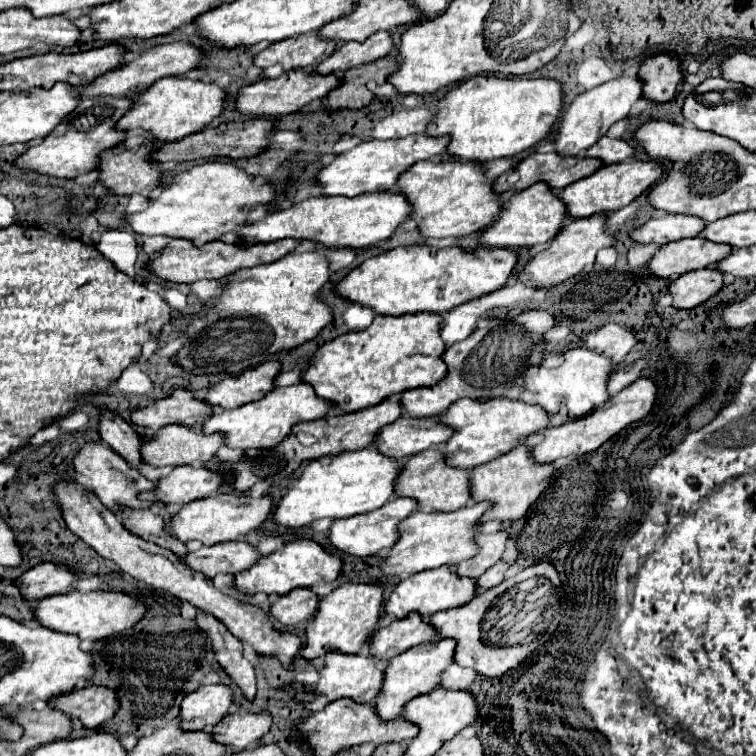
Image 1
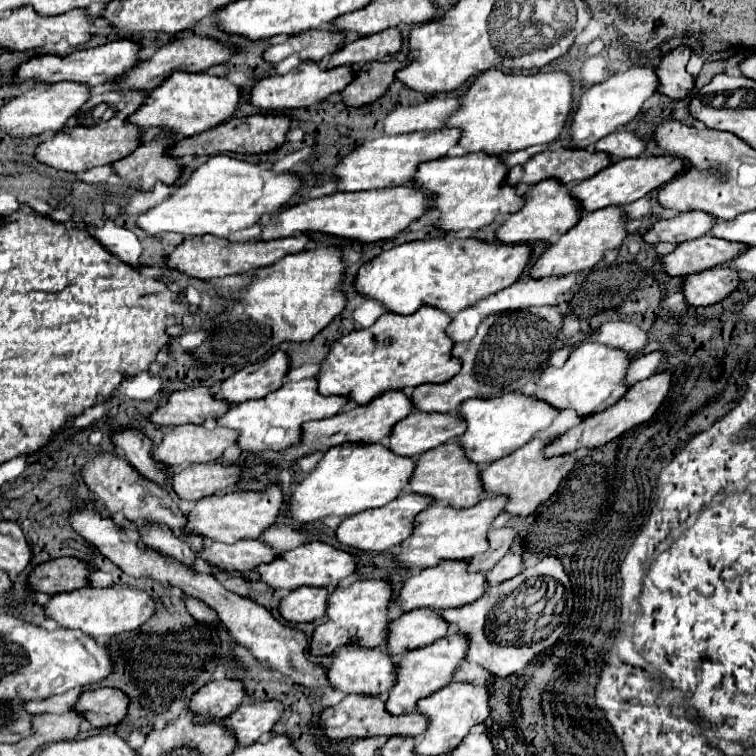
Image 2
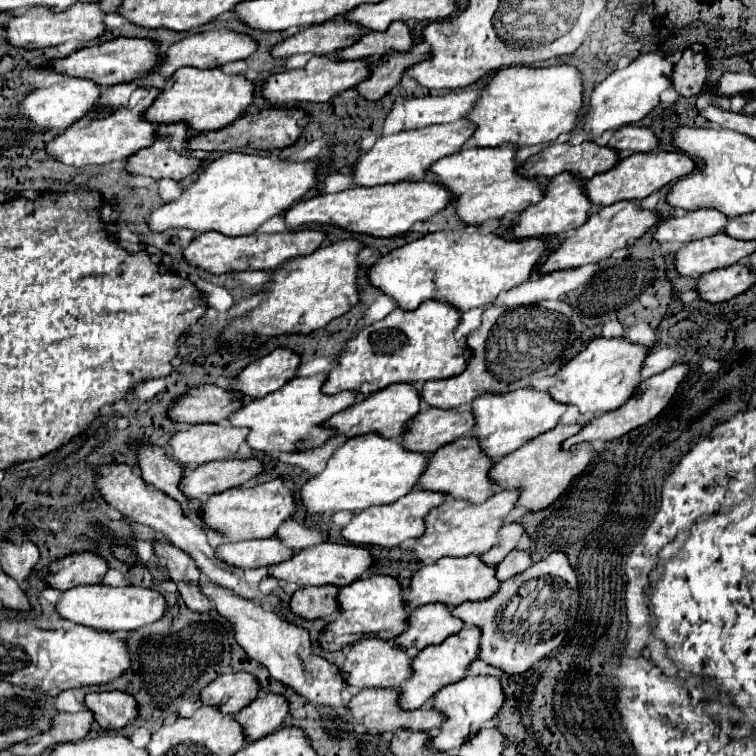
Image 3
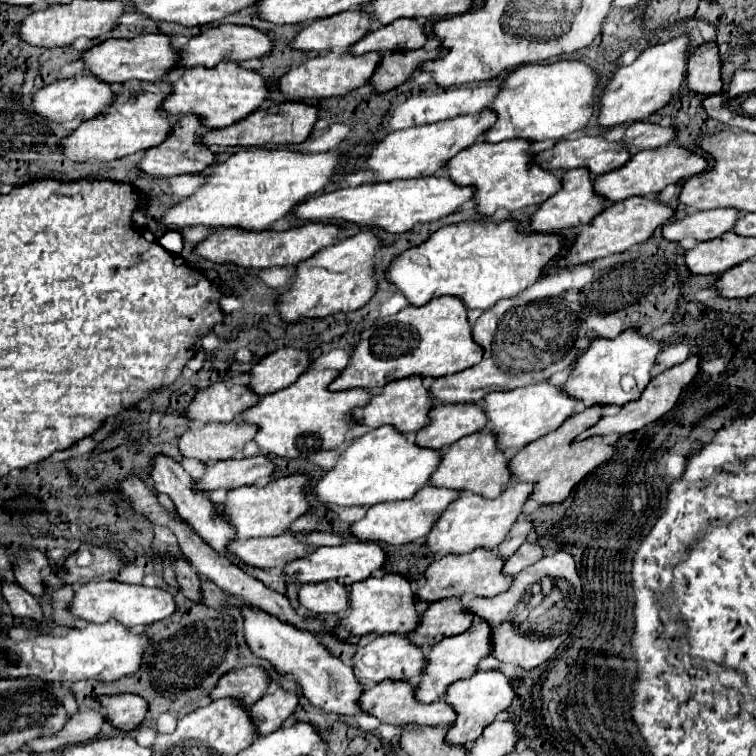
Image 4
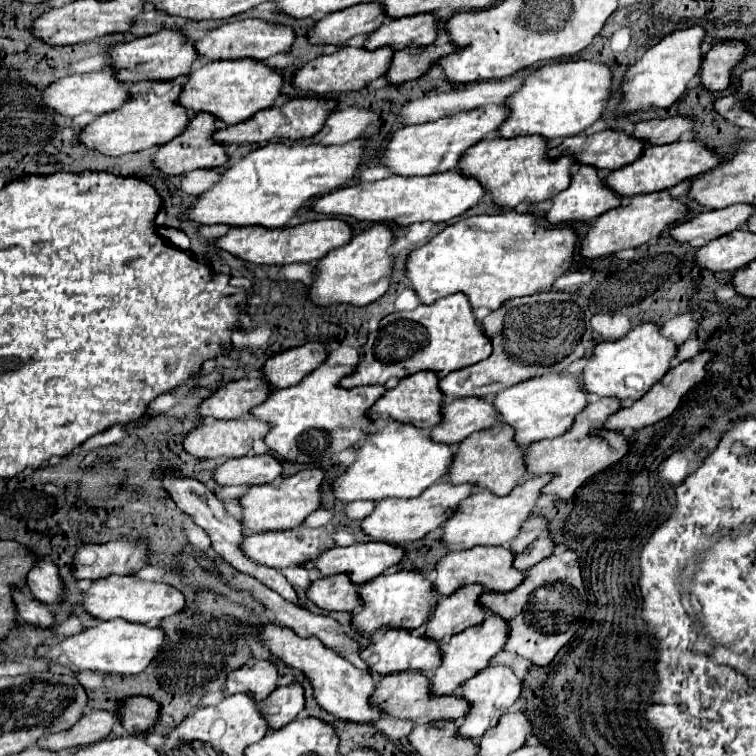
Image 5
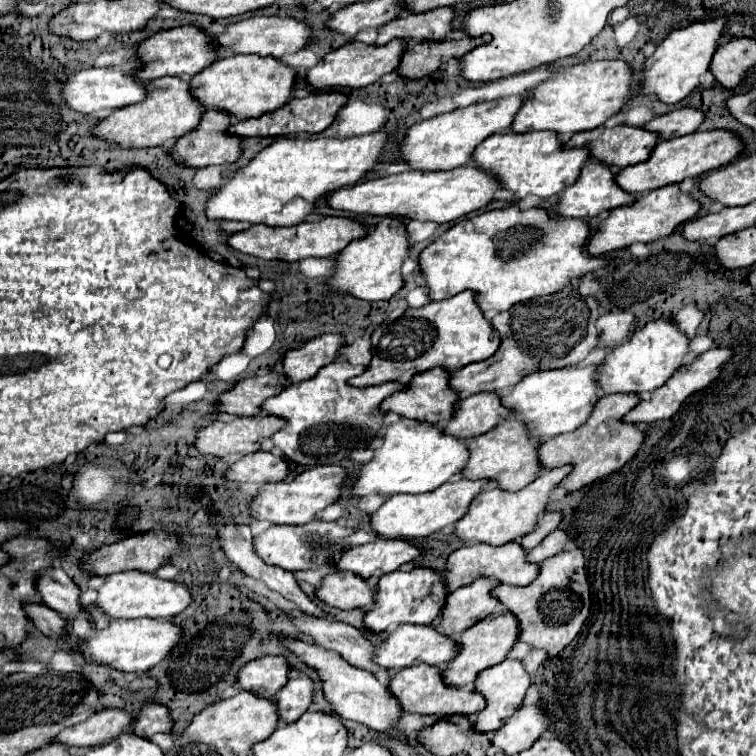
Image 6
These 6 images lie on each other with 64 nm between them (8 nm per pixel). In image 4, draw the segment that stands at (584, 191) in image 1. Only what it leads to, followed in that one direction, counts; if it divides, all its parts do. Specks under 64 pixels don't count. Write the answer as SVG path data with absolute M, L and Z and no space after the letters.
M668 144L658 150L656 148L642 150L642 152L634 154L622 168L596 176L594 190L610 202L626 200L632 196L650 196L650 194L662 192L668 184L676 184L688 176L696 176L696 172L704 172L704 168L708 168L708 160L704 160L704 156L696 154L690 148L684 148L680 144Z

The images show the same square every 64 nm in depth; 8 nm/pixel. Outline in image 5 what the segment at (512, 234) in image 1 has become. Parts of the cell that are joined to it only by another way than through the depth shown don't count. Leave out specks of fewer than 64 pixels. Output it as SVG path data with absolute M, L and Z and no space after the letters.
M576 164L572 168L572 182L566 190L562 190L556 198L552 208L548 210L546 218L550 224L572 224L576 220L580 222L590 222L594 218L598 218L600 214L616 208L622 204L622 198L616 196L616 192L612 192L612 188L608 188L604 184L604 178L600 178L598 168L592 168L588 164Z

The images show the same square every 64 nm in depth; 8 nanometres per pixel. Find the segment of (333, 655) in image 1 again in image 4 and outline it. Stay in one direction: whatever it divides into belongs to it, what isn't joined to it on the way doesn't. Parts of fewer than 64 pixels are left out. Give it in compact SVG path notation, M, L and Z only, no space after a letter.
M382 634L354 654L358 662L354 672L364 682L382 682L386 678L406 678L414 682L420 678L420 672L424 672L424 656L428 656L428 650L412 644L406 634Z

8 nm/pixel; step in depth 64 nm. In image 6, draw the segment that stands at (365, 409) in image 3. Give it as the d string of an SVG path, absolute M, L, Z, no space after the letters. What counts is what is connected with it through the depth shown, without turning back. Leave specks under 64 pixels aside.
M432 368L422 374L416 374L406 392L396 392L382 402L382 410L396 412L406 418L426 420L426 422L440 424L440 426L446 424L448 420L452 420L452 416L456 412L456 404L460 402L460 396L456 396L456 392L452 392L452 388L448 388L448 376L450 376L450 372L444 368Z

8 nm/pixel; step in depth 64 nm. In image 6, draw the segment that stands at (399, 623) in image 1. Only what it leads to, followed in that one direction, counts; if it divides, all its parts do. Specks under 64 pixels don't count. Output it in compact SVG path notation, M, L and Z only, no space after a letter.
M480 578L468 586L454 590L444 606L444 614L438 624L440 632L458 636L478 620L500 610L502 604L492 596L492 588L496 586L496 580Z

